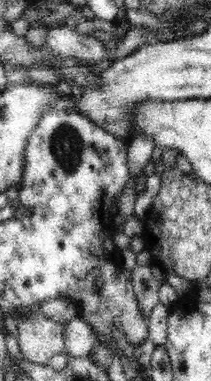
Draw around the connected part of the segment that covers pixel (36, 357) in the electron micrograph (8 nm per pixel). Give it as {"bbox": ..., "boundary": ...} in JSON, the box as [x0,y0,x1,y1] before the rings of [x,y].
{"bbox":[18,313,66,365],"boundary":[[[36,313],[21,315],[18,321],[18,348],[30,363],[47,365],[54,355],[66,351],[66,325]]]}

